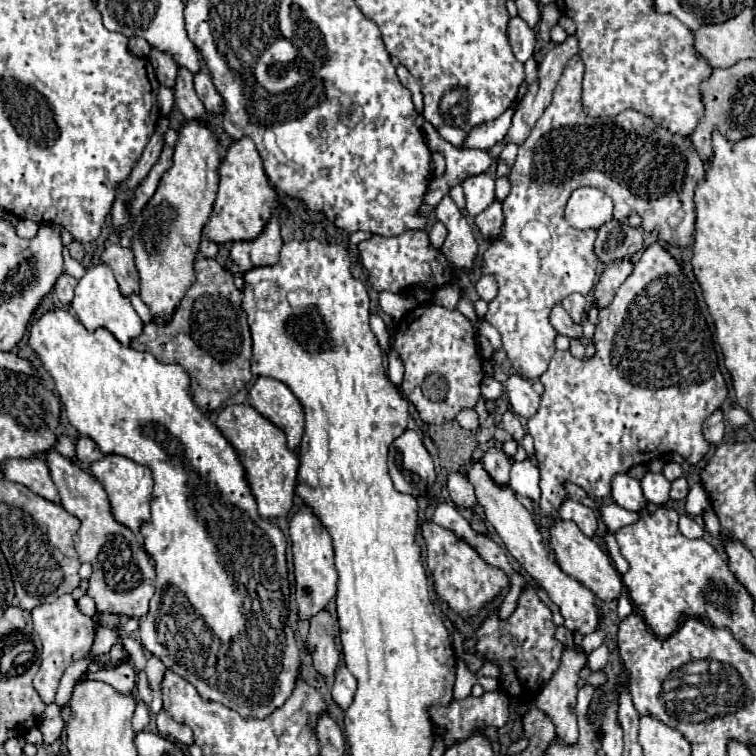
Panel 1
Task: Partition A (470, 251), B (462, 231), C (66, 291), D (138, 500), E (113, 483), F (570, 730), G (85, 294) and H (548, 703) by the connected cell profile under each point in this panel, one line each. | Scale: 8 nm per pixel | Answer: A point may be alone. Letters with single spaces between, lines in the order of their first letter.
A B
C
D E
F H
G

